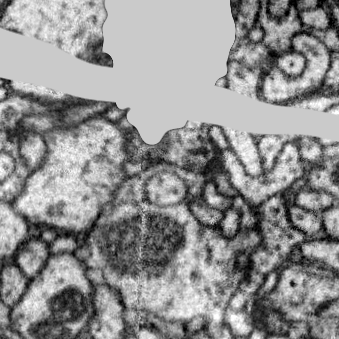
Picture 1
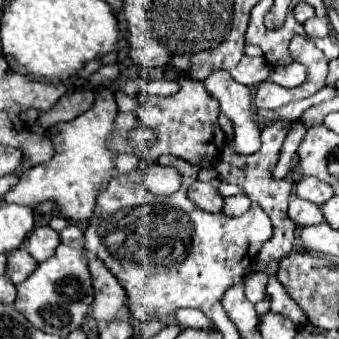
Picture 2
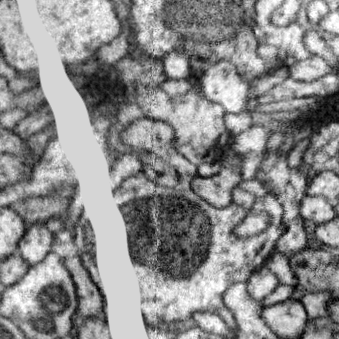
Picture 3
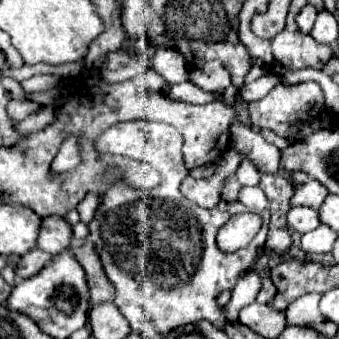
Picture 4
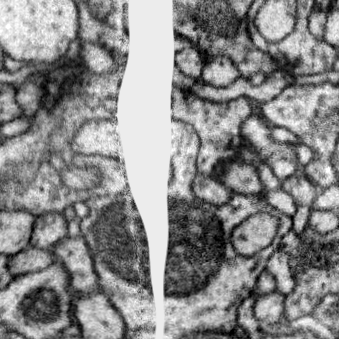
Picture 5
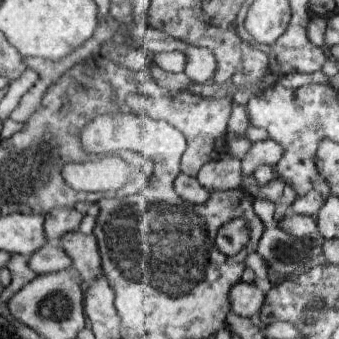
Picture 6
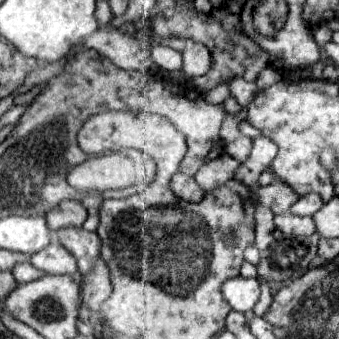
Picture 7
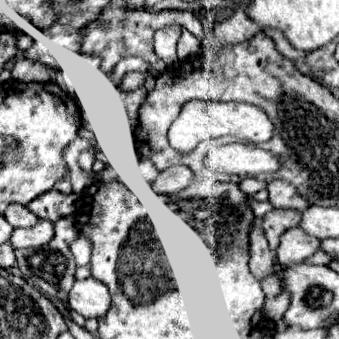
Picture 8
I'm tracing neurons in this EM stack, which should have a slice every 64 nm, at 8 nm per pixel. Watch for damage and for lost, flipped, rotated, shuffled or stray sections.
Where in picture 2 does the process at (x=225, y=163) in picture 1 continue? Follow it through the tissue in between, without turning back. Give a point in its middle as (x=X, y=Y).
(x=288, y=160)

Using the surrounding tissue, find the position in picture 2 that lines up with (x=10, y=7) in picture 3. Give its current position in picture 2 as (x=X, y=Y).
(x=17, y=4)

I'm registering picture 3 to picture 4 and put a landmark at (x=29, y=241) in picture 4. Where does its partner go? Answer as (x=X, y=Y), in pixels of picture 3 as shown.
(x=17, y=246)

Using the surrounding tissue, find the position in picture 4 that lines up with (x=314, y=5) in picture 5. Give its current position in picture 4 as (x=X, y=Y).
(x=308, y=5)

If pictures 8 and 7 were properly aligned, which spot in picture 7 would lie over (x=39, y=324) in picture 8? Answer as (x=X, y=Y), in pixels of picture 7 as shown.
(x=292, y=319)

